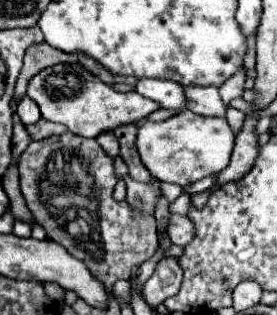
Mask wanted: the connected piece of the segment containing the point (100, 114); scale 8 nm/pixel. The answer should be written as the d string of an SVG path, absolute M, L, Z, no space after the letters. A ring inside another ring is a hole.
M54 65L42 69L28 83L28 95L38 103L42 117L52 123L66 125L74 135L98 137L102 131L112 131L124 123L138 123L158 109L154 101L142 97L138 91L118 93L98 77L88 73L82 65Z

